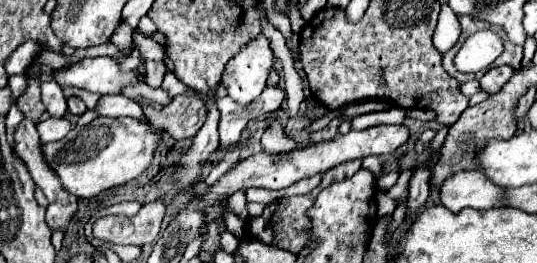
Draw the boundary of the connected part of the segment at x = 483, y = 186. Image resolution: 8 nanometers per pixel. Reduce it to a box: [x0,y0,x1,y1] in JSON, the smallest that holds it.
[440,171,506,213]

